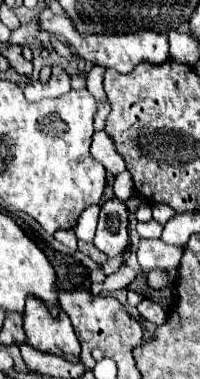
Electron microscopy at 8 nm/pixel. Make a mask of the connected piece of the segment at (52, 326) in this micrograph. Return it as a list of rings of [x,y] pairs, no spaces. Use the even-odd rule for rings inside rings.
[[[29,295],[23,311],[23,329],[27,343],[35,349],[79,363],[81,345],[73,331],[69,315],[61,307],[57,317],[53,317],[49,307],[41,299]]]

